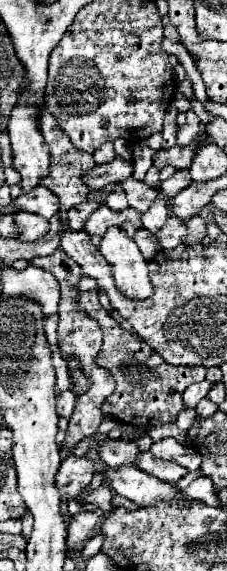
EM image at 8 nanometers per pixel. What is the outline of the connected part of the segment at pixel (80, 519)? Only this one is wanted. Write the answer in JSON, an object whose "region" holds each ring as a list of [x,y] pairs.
{"region":[[[80,511],[72,517],[68,527],[68,545],[76,547],[78,543],[86,541],[92,535],[92,529],[98,525],[100,517],[92,511]]]}

